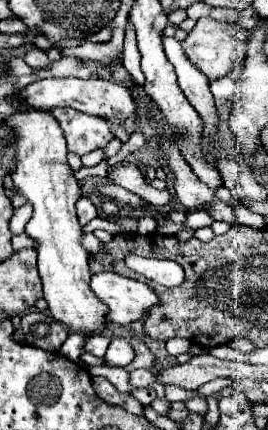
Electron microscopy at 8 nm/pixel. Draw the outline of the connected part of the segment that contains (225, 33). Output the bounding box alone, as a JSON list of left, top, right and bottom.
[182,18,246,82]

